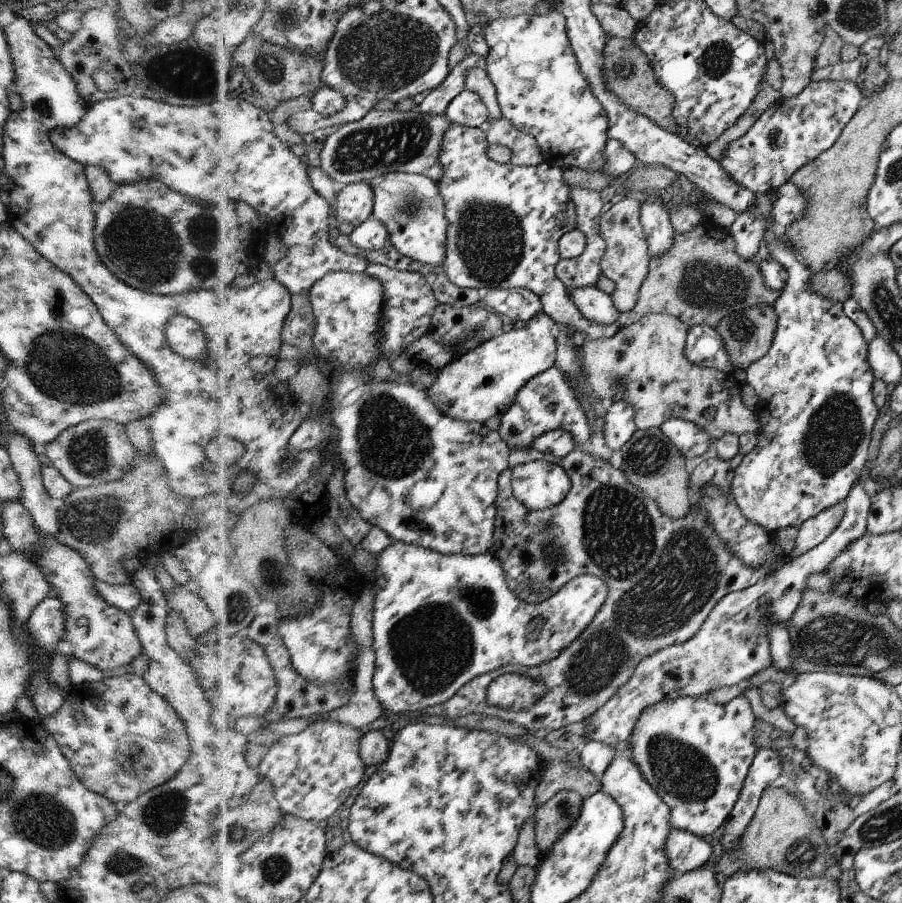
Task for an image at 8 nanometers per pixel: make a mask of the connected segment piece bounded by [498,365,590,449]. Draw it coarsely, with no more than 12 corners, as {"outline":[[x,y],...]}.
{"outline":[[555,365],[518,392],[498,432],[526,449],[554,429],[584,444],[590,426]]}

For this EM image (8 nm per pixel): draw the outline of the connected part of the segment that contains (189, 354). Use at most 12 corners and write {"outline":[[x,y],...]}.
{"outline":[[174,315],[165,326],[168,346],[182,358],[207,356],[197,320]]}

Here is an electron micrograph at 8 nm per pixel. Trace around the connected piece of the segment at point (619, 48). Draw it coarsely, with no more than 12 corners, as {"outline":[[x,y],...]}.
{"outline":[[633,39],[605,42],[607,87],[677,132],[676,96]]}

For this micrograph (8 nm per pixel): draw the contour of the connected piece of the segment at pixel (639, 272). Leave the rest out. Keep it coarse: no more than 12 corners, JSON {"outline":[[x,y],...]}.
{"outline":[[640,201],[600,216],[600,270],[618,314],[632,310],[649,269]]}

